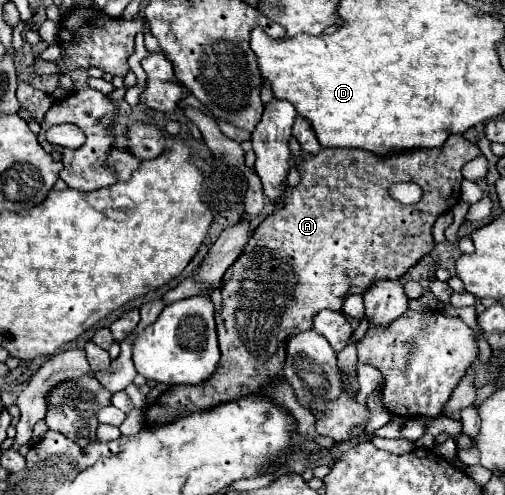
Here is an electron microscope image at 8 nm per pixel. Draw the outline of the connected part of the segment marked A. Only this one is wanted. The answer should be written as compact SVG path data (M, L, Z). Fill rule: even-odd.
M454 134L450 136L442 148L434 148L434 150L424 150L424 148L416 148L416 150L404 150L404 152L398 152L398 154L388 154L388 156L378 156L378 154L372 154L368 150L360 150L360 148L322 148L318 154L308 154L304 150L300 150L298 156L292 156L290 160L290 166L294 166L298 172L300 172L300 182L296 186L288 186L284 190L284 202L282 204L276 204L274 206L274 212L270 216L264 218L264 222L252 232L248 244L244 246L240 258L226 270L224 278L222 278L222 286L220 286L220 292L222 292L222 308L220 312L216 312L216 330L218 330L218 342L220 342L220 368L212 374L212 380L204 382L204 384L198 384L198 386L176 386L176 388L170 388L168 390L168 396L164 396L164 400L158 400L154 406L146 408L144 410L144 416L146 416L146 426L160 426L160 424L166 424L166 422L172 422L188 412L196 412L196 410L204 410L204 408L212 408L220 402L228 402L228 400L234 400L236 396L246 396L248 392L262 392L262 386L270 382L272 376L278 376L282 374L282 370L264 370L264 366L270 362L272 356L278 356L284 352L284 346L290 338L290 334L296 334L296 332L304 332L304 330L310 330L312 328L312 318L316 312L328 308L328 310L340 310L342 308L342 302L346 296L350 294L362 294L368 284L372 284L374 280L378 278L390 278L390 280L398 280L404 272L408 272L410 266L414 266L424 254L428 254L432 248L434 248L434 240L432 240L432 226L436 222L438 216L442 216L444 212L452 210L452 206L460 200L460 182L462 182L462 166L474 158L478 158L482 152L480 148L470 142L468 138L464 138L462 134ZM396 182L416 182L420 188L422 188L422 198L420 202L416 204L400 204L398 200L394 200L390 196L390 186L396 184Z

